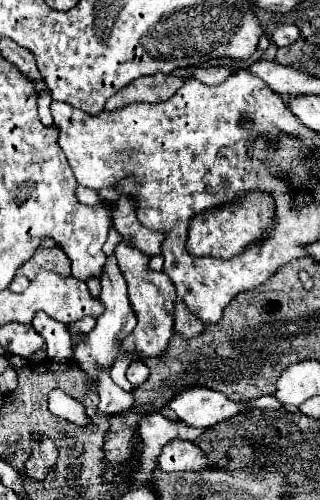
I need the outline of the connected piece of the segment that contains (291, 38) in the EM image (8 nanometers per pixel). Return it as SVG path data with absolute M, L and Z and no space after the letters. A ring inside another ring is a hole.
M281 24L281 26L277 26L277 28L273 30L273 34L271 34L271 40L273 40L273 44L275 44L277 48L289 46L289 44L295 42L297 38L299 38L299 30L297 30L293 24Z

